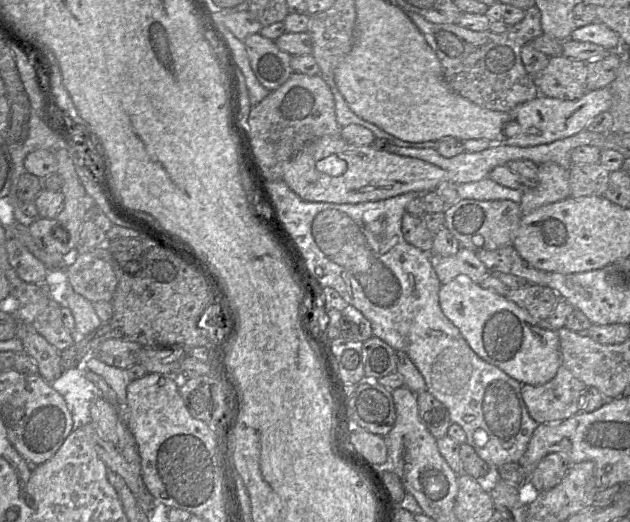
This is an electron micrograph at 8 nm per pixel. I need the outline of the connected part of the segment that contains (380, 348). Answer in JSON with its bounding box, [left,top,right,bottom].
[363,335,397,379]

